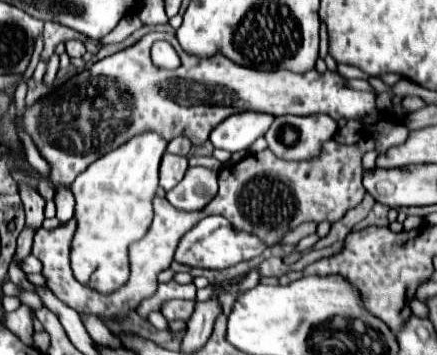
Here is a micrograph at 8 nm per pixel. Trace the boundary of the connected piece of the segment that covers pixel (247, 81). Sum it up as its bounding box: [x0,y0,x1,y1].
[17,32,409,200]

